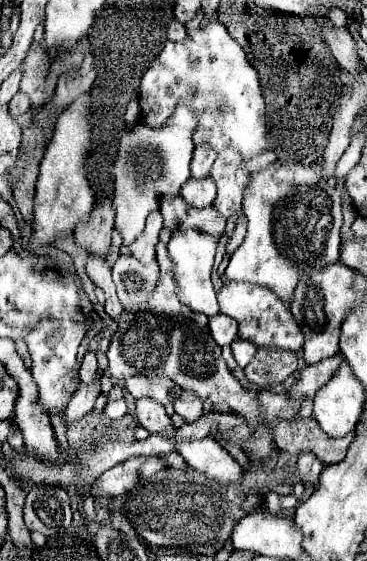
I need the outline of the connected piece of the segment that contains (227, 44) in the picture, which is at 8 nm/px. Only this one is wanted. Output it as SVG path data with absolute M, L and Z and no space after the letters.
M218 19L202 21L198 29L188 31L188 37L182 43L166 41L140 83L142 121L152 129L164 125L168 115L174 113L178 101L188 97L192 85L196 89L192 107L198 115L198 127L192 141L194 145L210 145L218 151L218 159L210 171L210 177L218 187L214 207L228 219L230 235L234 221L242 213L242 193L250 179L250 173L242 169L242 163L266 149L266 121L258 73L248 63L242 47L228 35Z

